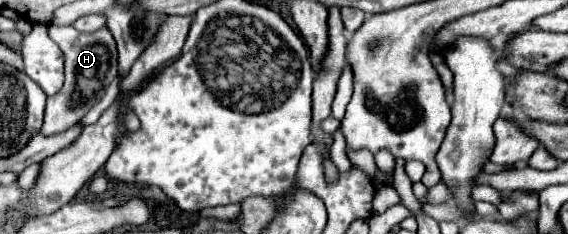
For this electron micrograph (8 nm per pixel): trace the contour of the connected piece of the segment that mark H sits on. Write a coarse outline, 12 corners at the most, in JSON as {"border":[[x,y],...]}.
{"border":[[51,25],[65,85],[47,99],[41,135],[73,127],[117,75],[107,27]]}

